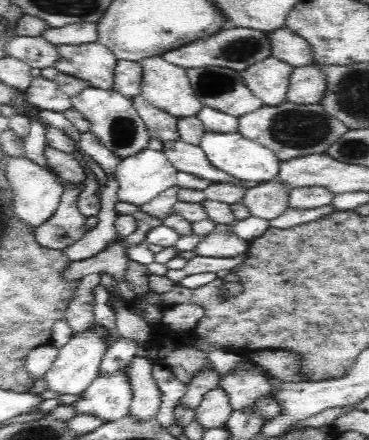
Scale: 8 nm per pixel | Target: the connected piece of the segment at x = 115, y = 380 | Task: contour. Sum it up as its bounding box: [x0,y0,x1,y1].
[73,367,134,423]

